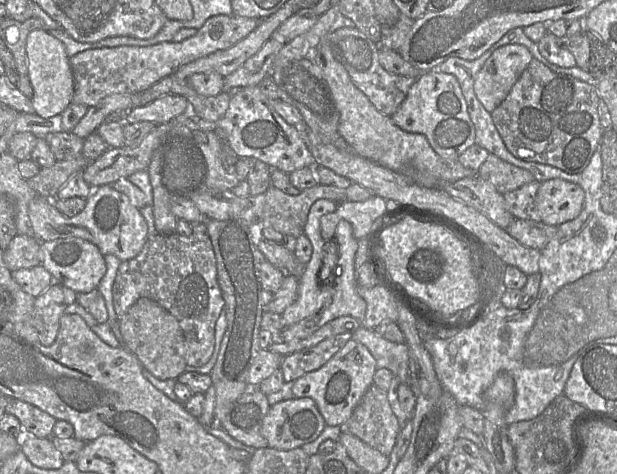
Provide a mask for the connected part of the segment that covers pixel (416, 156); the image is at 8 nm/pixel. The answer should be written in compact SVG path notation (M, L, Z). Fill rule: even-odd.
M323 39L309 56L327 82L339 112L338 132L359 156L411 178L417 184L434 188L473 175L457 159L440 157L423 134L402 130L389 116L380 113L367 96L352 82L344 65L338 61Z

